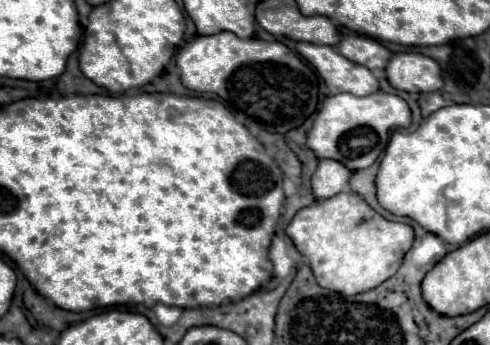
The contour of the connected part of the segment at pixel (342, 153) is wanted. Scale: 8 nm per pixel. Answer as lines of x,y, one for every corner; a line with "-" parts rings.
374,92
370,96
336,94
328,96
316,114
314,126
308,134
308,146
318,158
332,158
342,162
348,170
356,172
368,168
386,150
388,136
396,128
408,128
412,122
410,106
404,98
386,92

